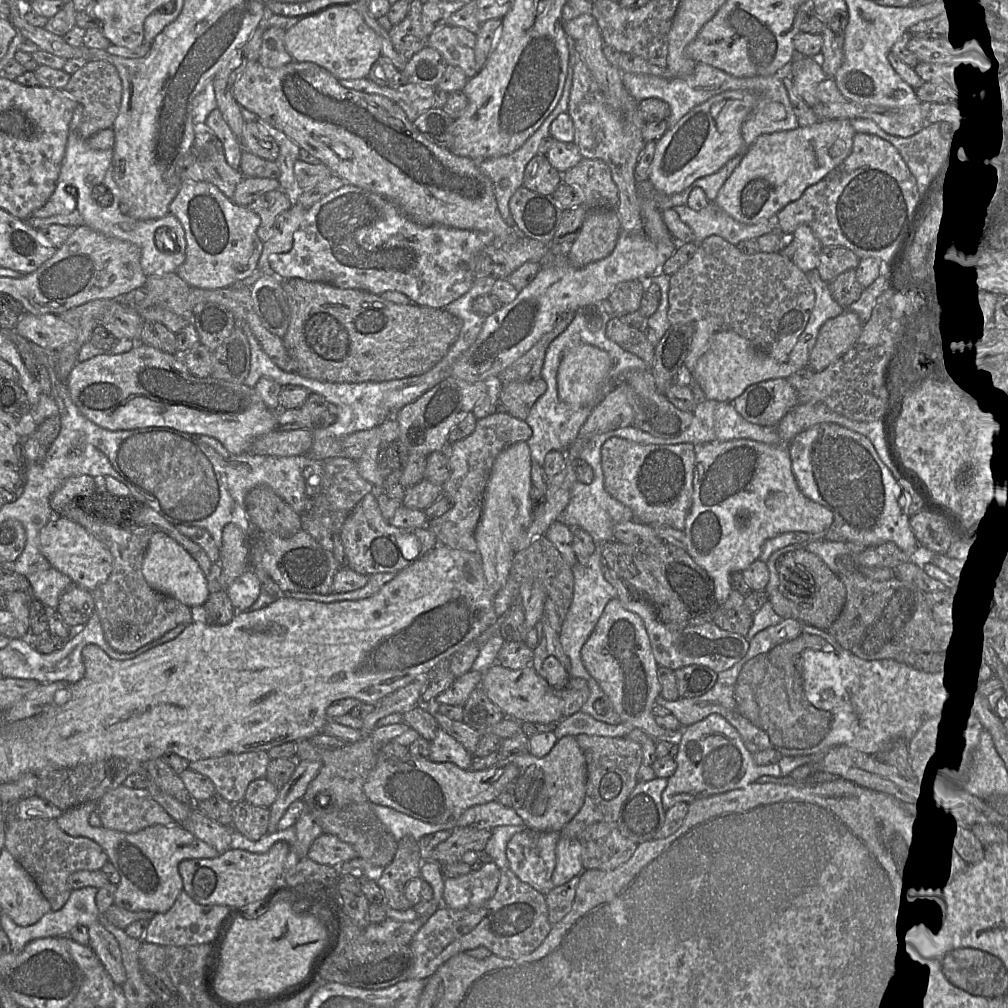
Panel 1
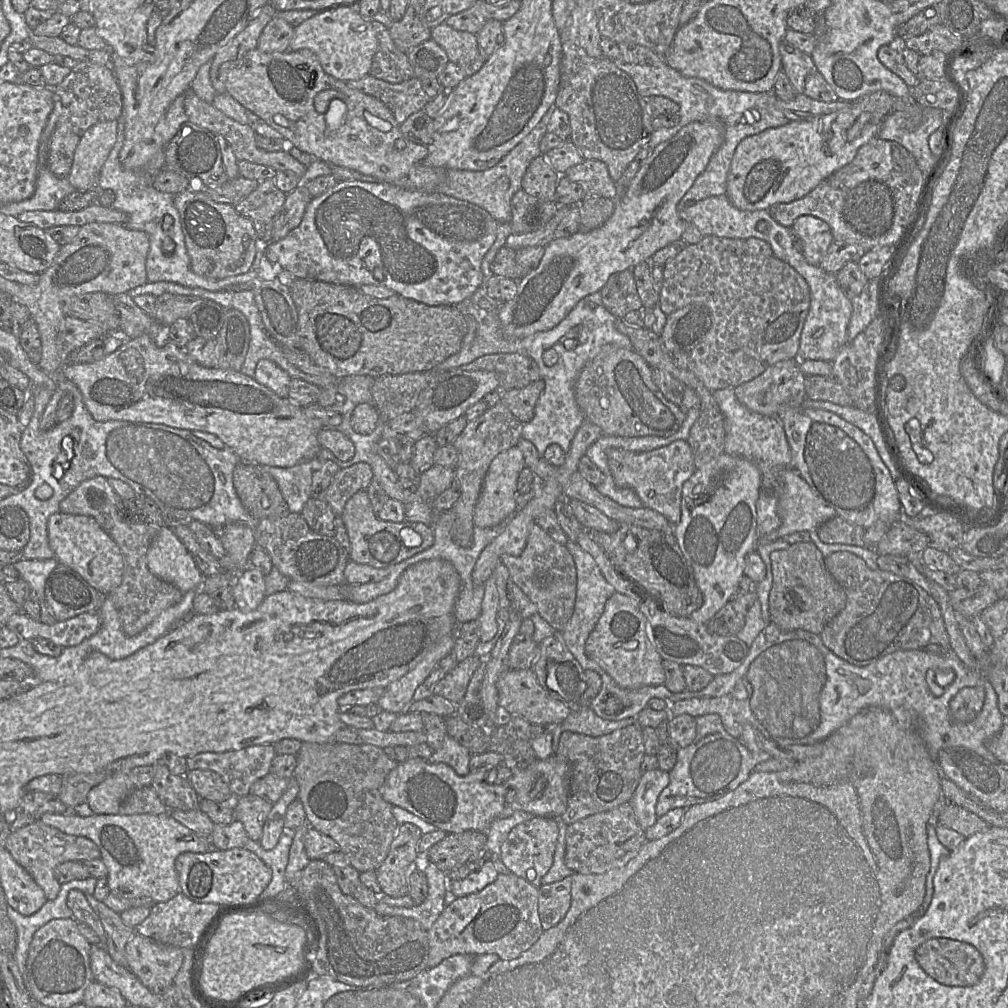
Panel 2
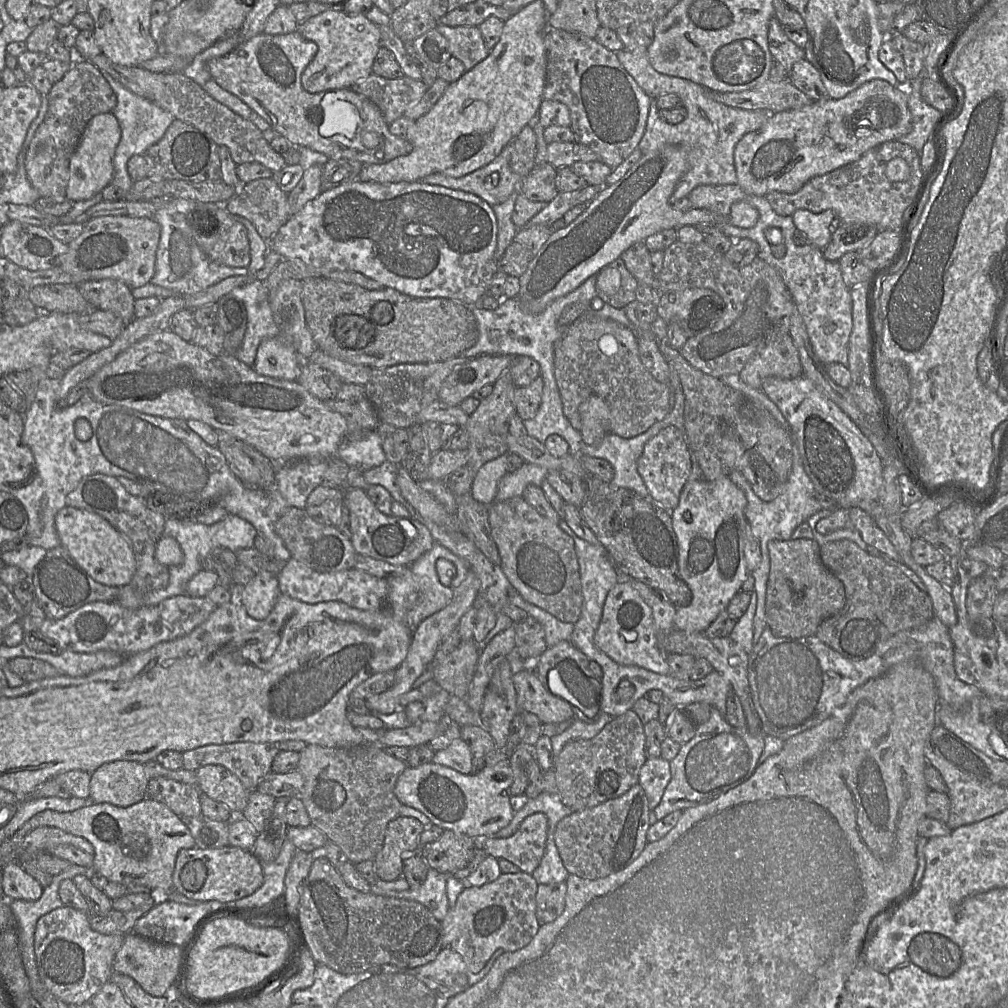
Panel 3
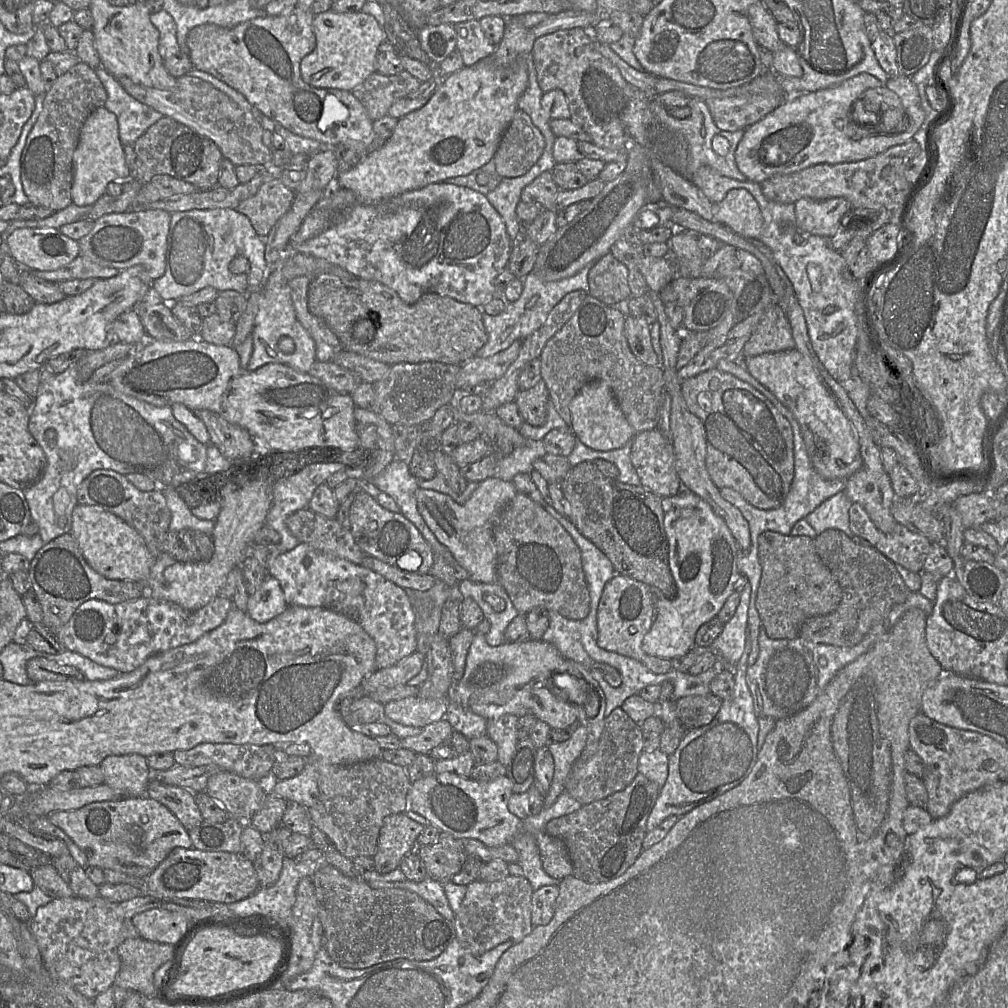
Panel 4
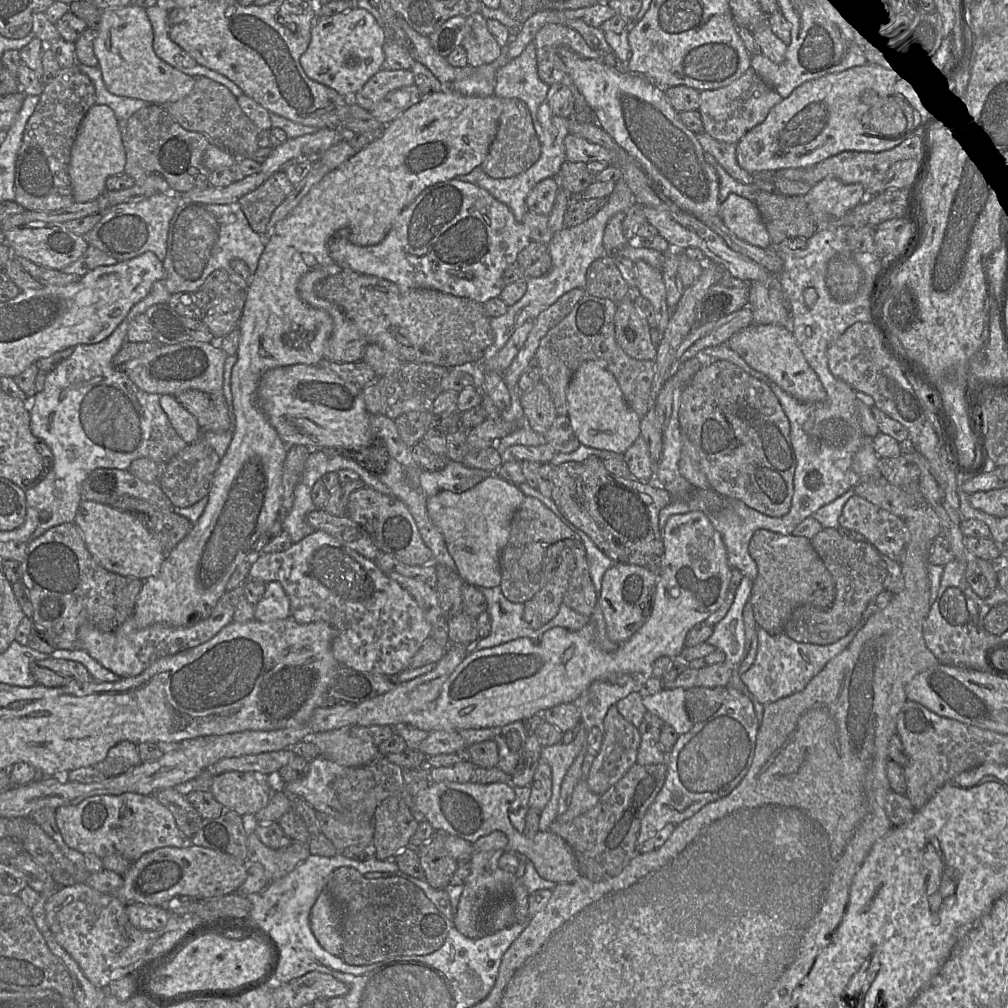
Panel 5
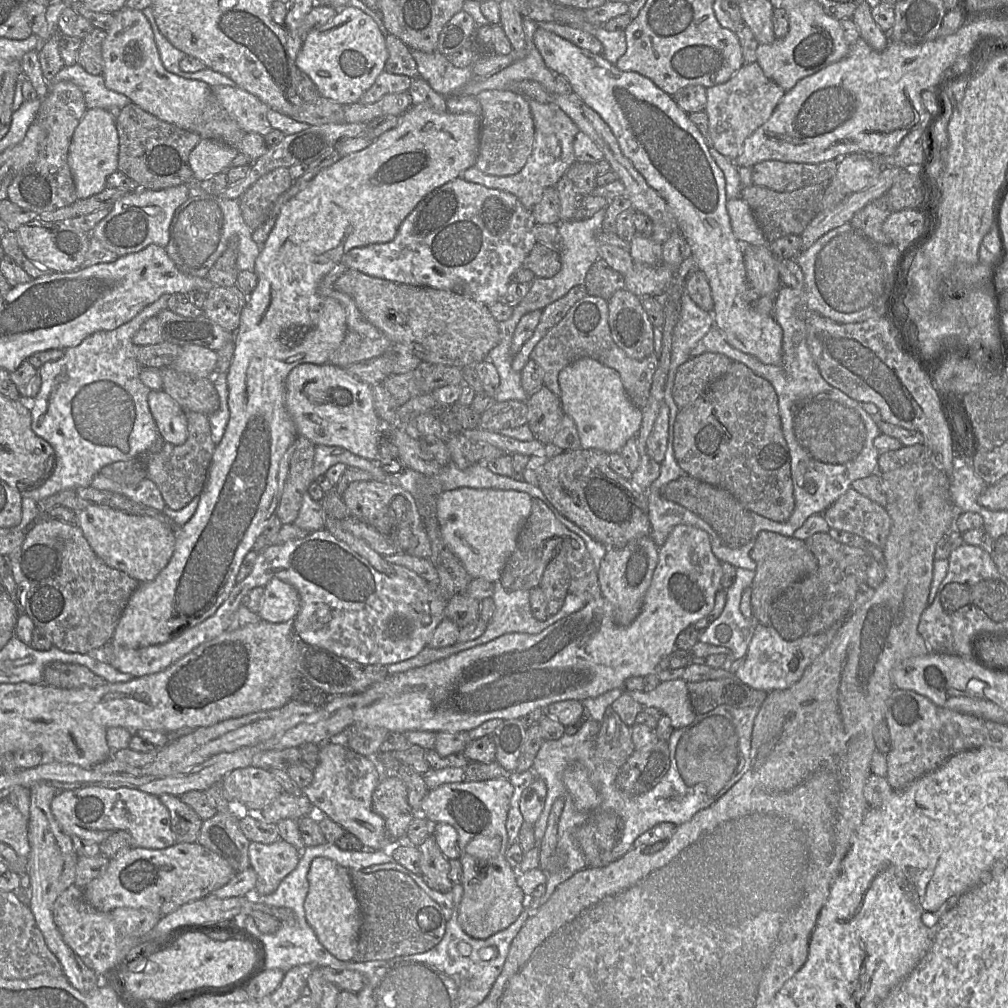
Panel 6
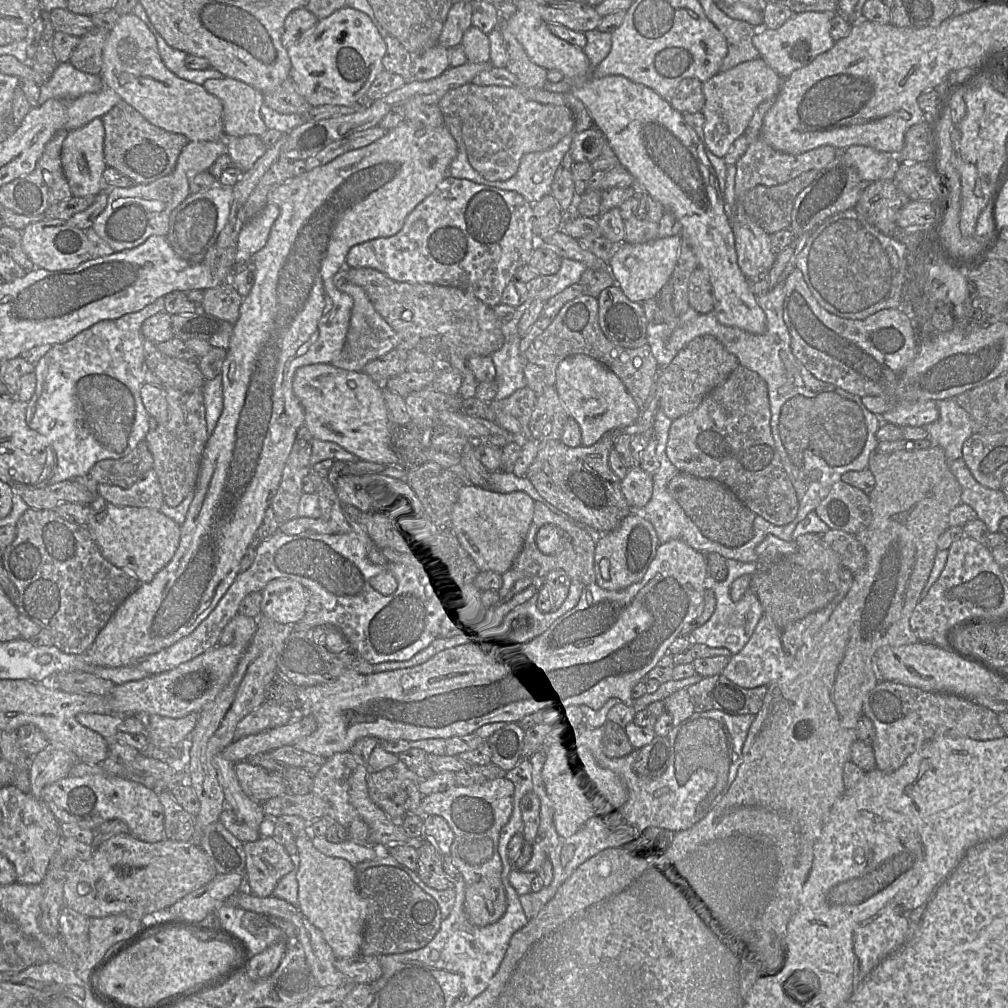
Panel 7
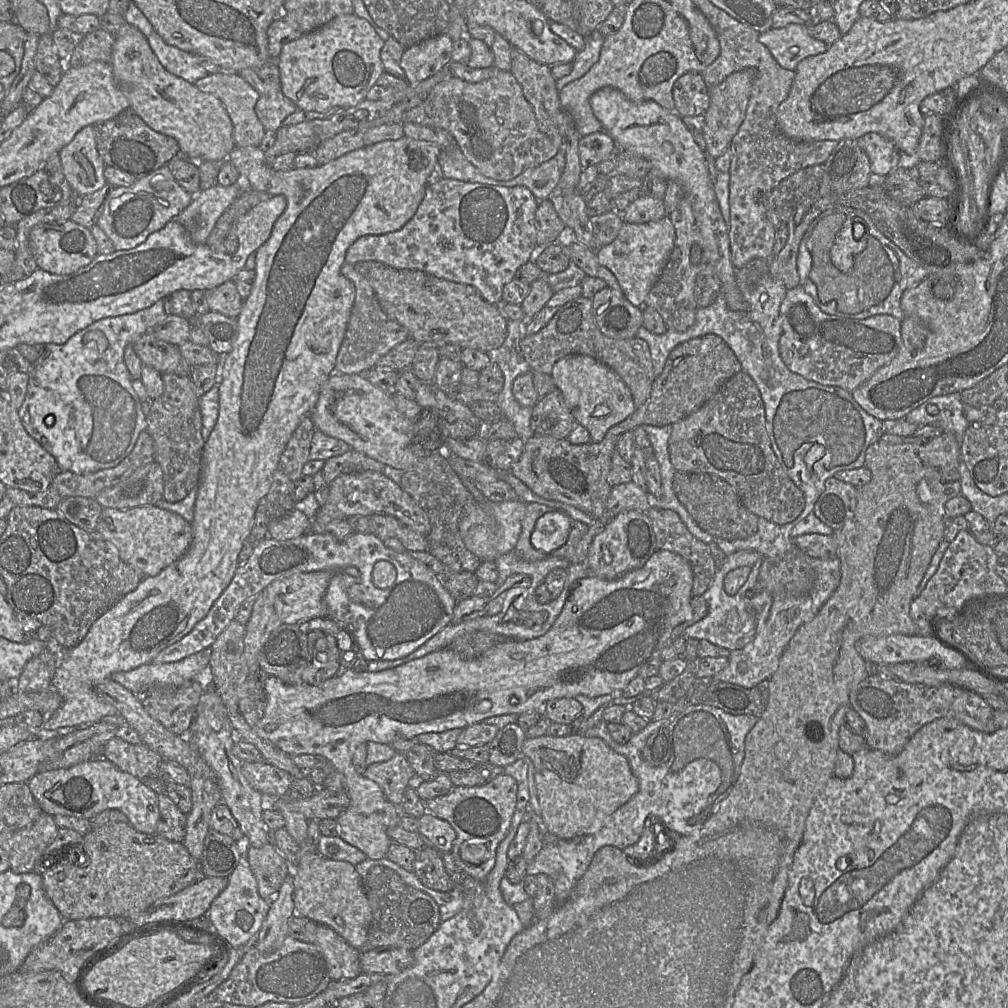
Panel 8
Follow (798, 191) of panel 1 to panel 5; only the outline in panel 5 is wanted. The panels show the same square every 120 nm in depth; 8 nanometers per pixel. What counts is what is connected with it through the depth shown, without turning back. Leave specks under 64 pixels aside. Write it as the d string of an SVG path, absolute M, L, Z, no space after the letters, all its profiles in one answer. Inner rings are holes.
M869 63L804 82L772 107L762 123L741 138L737 144L738 164L749 173L776 172L786 168L808 167L844 151L877 153L893 149L914 135L919 135L921 125L929 118L931 113L922 102L921 92L929 89L932 74L932 70L924 65L905 66L895 63L891 68L881 68ZM866 92L871 97L876 93L878 97L899 105L907 120L904 134L897 138L887 138L869 126L871 106L862 100Z

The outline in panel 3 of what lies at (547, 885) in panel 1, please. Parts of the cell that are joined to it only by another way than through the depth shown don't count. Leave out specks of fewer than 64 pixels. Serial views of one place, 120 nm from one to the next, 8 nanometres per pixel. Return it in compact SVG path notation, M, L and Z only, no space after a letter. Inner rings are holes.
M537 812L526 817L512 836L477 840L477 848L482 848L494 858L510 861L522 872L532 874L544 855L547 833L548 819L544 813Z

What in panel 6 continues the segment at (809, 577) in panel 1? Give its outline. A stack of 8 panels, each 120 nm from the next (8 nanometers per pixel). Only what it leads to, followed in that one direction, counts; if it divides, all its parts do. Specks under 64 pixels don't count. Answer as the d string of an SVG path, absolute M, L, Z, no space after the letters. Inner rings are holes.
M768 530L759 532L750 557L756 563L756 574L751 585L752 616L759 624L770 625L772 603L789 586L815 572L818 562L805 541Z

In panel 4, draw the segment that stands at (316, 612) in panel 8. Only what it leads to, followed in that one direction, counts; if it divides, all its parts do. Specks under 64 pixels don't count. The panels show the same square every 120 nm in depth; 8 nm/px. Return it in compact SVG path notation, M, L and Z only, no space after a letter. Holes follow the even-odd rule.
M268 575L260 589L249 595L246 612L256 622L266 623L282 614L287 607L279 580Z

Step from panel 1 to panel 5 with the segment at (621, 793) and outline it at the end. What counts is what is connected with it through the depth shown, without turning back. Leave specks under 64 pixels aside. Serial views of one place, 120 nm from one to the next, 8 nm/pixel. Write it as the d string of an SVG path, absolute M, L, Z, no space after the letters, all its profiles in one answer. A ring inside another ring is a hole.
M615 705L608 709L603 726L604 733L601 748L593 760L587 777L589 789L599 796L617 783L637 763L637 754L641 743L639 730L619 713Z

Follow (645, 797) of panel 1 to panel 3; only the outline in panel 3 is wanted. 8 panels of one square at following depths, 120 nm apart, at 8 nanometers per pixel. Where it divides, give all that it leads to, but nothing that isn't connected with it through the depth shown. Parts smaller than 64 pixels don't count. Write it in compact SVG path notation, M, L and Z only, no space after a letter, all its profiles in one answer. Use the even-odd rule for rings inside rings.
M661 756L647 758L641 767L638 783L644 789L652 811L661 802L670 779L670 761Z

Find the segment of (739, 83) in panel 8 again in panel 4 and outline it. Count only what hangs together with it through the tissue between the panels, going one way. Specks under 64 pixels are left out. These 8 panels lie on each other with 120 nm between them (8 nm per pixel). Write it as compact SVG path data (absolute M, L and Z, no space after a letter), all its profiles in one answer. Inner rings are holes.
M754 94L704 100L716 126L723 131L746 129L786 100L786 95Z

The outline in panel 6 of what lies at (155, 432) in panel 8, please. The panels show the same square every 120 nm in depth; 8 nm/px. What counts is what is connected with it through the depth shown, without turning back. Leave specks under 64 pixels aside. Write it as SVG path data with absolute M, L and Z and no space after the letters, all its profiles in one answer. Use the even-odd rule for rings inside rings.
M185 411L185 415L187 418L187 440L181 445L165 442L161 451L149 454L146 458L147 478L156 484L166 506L172 510L180 510L194 497L200 496L216 447L211 436L209 417L191 411Z

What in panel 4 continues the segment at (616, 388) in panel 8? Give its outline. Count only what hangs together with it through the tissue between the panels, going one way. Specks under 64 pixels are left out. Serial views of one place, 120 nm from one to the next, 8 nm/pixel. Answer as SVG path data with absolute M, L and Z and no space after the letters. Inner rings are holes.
M603 380L585 384L570 402L571 430L587 447L597 451L622 448L637 434L624 416L611 388Z

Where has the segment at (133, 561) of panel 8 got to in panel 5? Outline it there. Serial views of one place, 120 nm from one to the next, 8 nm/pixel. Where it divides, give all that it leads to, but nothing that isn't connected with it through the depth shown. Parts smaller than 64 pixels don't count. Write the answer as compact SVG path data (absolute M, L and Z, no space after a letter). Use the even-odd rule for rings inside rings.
M82 499L74 523L94 560L110 572L144 581L157 575L166 559L167 554L159 540L133 513Z

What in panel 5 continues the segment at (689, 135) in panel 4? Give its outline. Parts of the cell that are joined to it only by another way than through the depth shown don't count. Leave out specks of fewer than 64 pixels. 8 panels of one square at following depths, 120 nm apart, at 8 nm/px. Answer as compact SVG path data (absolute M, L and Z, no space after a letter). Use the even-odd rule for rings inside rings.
M703 131L697 134L698 140L706 153L715 157L719 164L736 180L745 184L754 183L754 175L743 169L737 161L737 144L724 143Z

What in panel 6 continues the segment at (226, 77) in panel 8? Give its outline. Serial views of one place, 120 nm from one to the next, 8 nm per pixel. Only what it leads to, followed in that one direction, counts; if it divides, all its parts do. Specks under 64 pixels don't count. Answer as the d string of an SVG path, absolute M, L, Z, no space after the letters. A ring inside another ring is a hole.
M219 85L211 87L211 90L229 116L246 133L265 136L273 129L267 119L270 107L255 95L238 86Z

